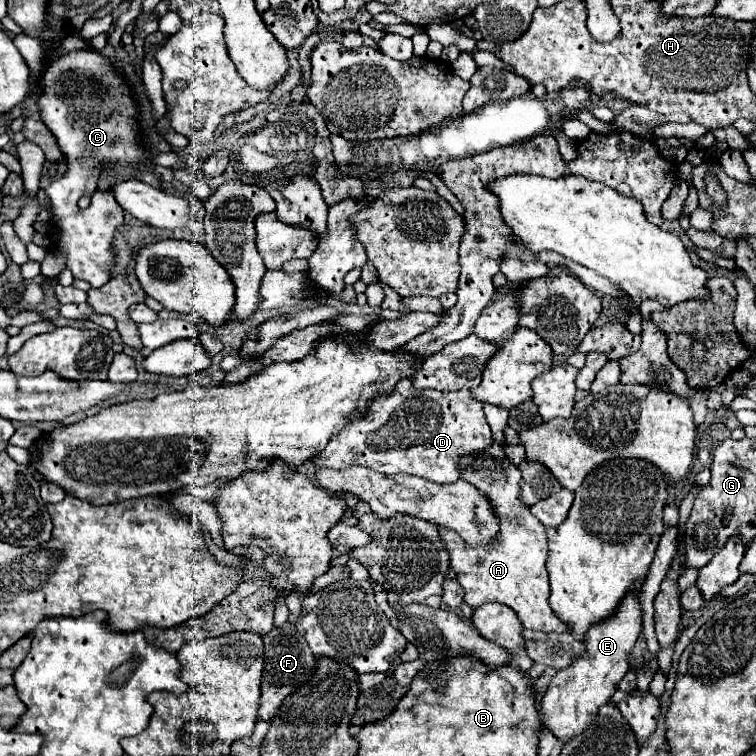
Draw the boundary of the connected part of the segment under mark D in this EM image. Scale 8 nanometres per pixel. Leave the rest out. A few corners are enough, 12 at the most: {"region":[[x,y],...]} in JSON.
{"region":[[469,389],[377,395],[311,461],[461,477],[491,427]]}

